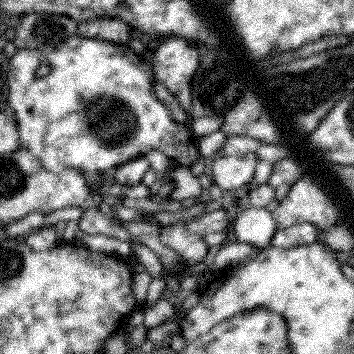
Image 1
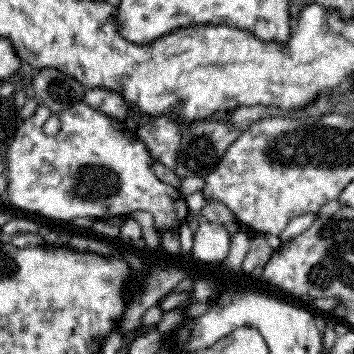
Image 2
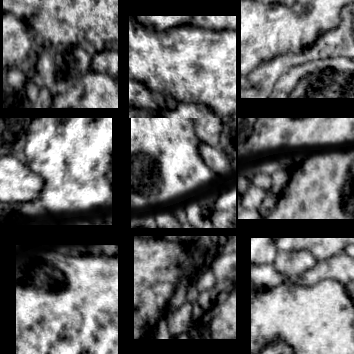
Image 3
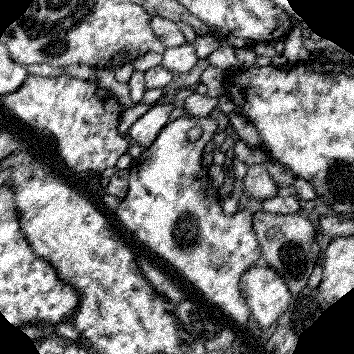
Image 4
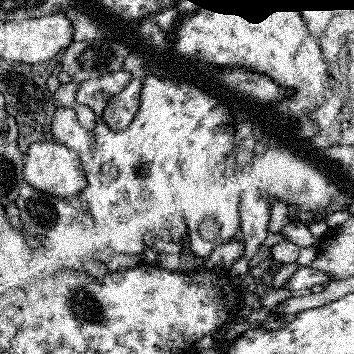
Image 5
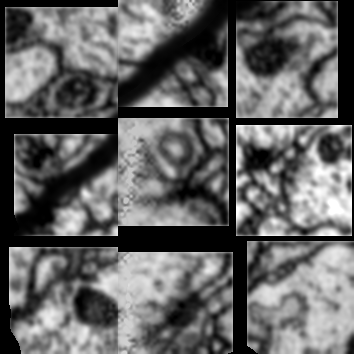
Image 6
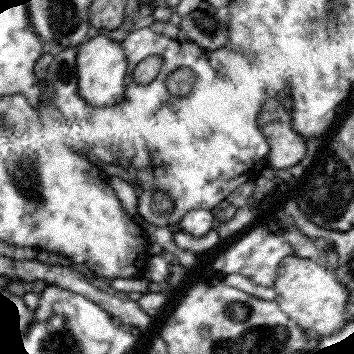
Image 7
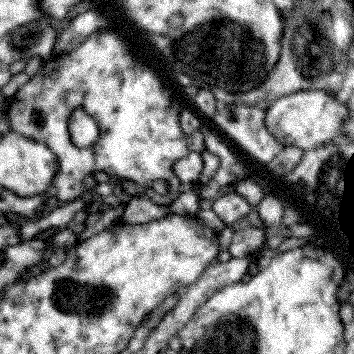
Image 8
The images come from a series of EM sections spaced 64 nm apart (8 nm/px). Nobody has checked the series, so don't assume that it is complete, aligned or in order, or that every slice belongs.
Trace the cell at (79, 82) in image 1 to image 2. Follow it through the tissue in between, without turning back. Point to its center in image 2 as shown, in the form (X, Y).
(95, 170)

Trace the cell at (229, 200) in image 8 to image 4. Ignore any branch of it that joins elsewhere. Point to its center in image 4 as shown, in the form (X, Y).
(156, 76)

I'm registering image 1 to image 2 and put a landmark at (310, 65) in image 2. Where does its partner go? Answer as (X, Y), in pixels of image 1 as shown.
(266, 21)

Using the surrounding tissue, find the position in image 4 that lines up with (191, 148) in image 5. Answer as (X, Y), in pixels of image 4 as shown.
(153, 203)

